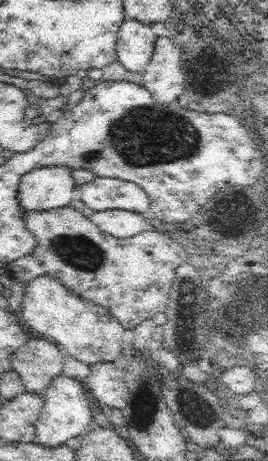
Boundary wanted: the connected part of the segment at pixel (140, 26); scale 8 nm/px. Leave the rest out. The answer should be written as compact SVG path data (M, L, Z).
M124 19L117 32L115 51L119 63L127 71L143 74L155 49L158 38L151 30L153 23Z

